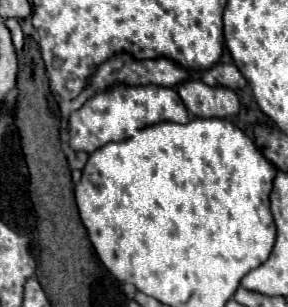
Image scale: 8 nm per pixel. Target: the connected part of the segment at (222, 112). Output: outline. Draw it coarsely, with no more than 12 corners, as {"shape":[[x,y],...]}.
{"shape":[[187,80],[177,88],[195,118],[231,118],[239,98],[223,86]]}

